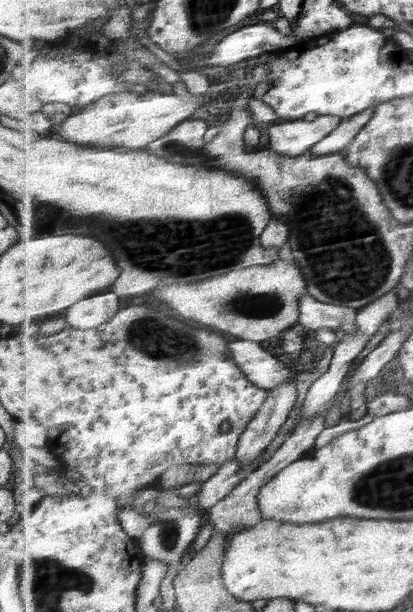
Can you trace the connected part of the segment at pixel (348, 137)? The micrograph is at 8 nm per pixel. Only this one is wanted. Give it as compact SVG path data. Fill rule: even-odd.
M377 107L369 108L365 112L344 119L340 126L327 138L315 144L309 154L326 155L343 152L357 138L357 135L365 128L365 125L375 116Z

